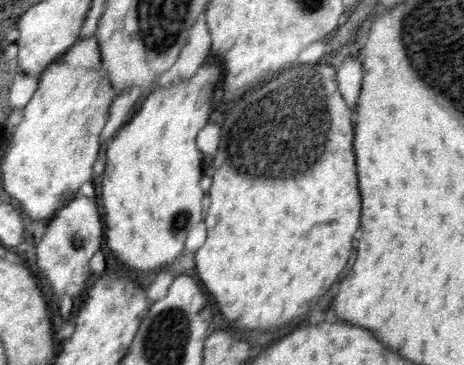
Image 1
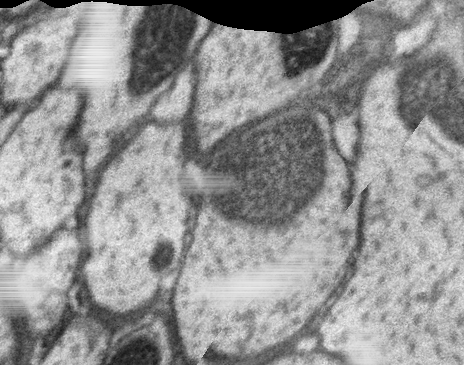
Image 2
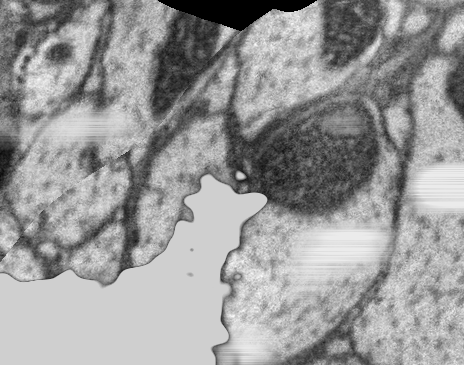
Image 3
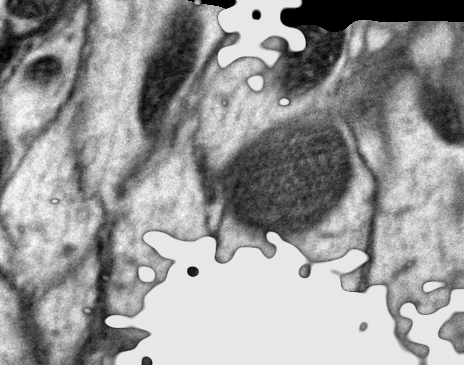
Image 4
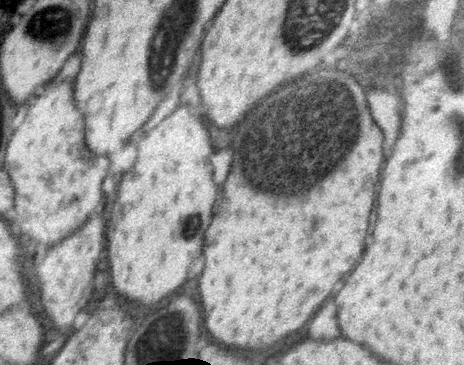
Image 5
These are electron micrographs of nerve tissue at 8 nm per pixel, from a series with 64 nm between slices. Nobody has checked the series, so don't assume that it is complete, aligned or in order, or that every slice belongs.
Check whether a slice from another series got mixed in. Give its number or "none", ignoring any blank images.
none

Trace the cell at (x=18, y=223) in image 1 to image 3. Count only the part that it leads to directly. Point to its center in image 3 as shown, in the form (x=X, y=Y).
(x=4, y=231)

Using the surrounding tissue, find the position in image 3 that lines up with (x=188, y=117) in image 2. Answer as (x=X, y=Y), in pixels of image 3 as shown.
(x=236, y=98)

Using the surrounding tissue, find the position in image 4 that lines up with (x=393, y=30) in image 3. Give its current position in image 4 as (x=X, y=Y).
(x=358, y=45)

